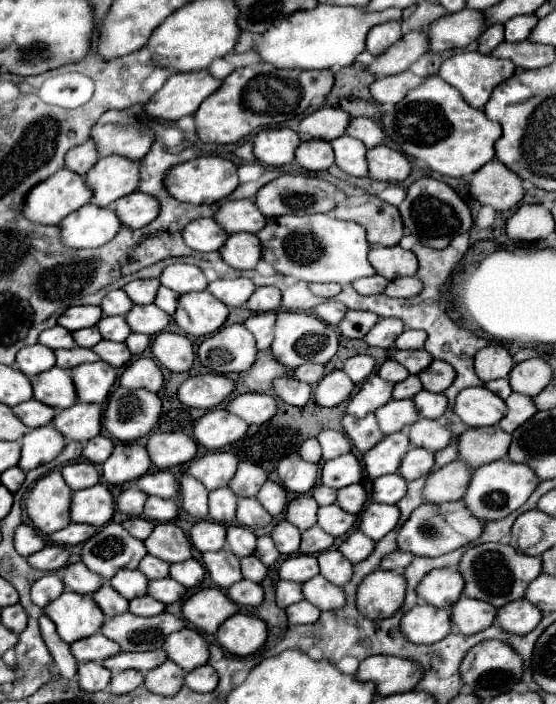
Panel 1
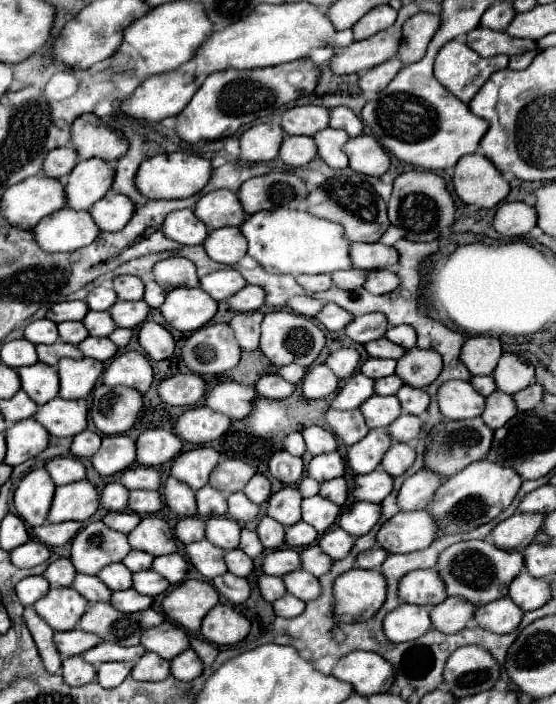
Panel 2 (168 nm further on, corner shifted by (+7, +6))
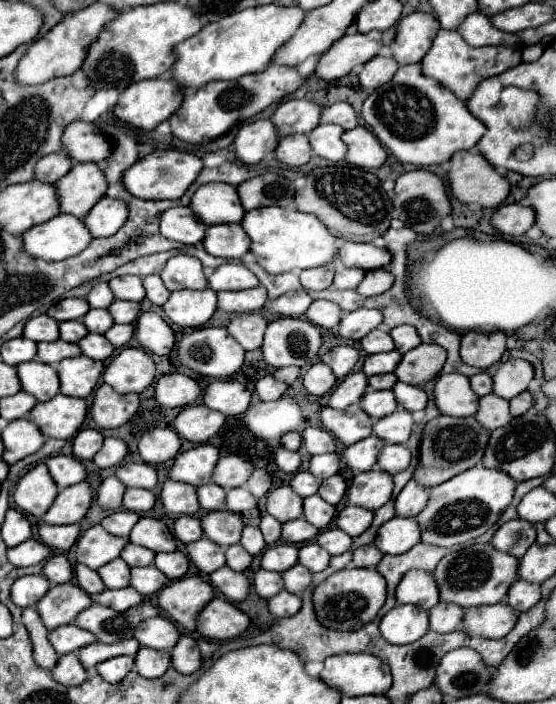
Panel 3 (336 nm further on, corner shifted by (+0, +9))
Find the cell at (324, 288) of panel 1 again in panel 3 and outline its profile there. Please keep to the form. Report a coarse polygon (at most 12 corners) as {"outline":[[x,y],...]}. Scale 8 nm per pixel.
{"outline":[[335,266],[303,270],[305,290],[323,290],[333,284]]}

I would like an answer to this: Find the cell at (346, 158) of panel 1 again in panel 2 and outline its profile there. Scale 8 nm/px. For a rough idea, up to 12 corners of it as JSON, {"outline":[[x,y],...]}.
{"outline":[[340,129],[314,133],[318,155],[334,169],[348,167],[342,145],[350,139]]}

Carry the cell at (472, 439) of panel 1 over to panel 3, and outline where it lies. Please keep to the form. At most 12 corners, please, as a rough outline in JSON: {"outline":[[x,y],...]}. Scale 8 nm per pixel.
{"outline":[[427,422],[413,478],[437,486],[481,462],[491,432]]}

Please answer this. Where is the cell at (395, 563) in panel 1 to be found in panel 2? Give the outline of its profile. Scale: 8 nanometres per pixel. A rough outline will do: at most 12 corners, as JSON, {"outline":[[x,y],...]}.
{"outline":[[382,547],[360,553],[356,567],[380,569],[388,553]]}

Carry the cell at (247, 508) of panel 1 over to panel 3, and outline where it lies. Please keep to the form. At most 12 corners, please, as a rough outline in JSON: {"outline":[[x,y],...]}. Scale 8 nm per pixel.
{"outline":[[247,488],[227,492],[227,509],[243,514],[257,506]]}

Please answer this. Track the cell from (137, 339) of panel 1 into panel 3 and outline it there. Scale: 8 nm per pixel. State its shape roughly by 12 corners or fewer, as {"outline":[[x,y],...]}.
{"outline":[[115,324],[105,338],[115,348],[127,346],[133,324]]}

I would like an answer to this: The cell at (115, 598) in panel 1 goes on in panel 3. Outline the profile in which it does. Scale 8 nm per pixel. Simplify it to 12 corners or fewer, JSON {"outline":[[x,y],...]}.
{"outline":[[75,566],[75,580],[87,594],[105,590],[95,570]]}

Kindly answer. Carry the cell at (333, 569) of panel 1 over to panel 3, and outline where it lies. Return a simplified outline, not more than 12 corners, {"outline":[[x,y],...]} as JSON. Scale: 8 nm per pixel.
{"outline":[[317,542],[301,546],[299,562],[311,572],[325,570],[331,556]]}

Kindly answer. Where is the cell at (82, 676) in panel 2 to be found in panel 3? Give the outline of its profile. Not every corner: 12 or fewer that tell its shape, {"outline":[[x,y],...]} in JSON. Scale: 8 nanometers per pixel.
{"outline":[[77,654],[59,656],[57,682],[83,684],[89,674]]}

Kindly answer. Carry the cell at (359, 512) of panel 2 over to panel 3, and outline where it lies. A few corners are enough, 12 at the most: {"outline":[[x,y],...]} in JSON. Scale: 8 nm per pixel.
{"outline":[[345,506],[337,526],[349,536],[363,534],[375,512],[361,506]]}

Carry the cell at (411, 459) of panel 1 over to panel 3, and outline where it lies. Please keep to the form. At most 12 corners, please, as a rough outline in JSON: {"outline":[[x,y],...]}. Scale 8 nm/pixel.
{"outline":[[385,444],[377,466],[393,476],[411,462],[405,444]]}

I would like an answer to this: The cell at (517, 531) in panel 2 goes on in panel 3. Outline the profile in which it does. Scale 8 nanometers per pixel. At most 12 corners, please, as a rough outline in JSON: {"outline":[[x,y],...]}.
{"outline":[[527,520],[499,526],[491,544],[521,558],[535,542]]}

